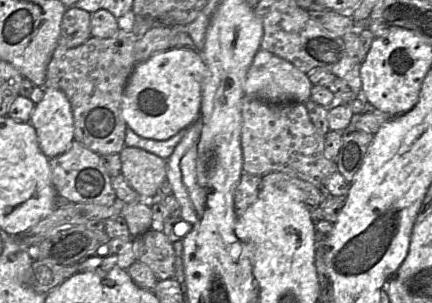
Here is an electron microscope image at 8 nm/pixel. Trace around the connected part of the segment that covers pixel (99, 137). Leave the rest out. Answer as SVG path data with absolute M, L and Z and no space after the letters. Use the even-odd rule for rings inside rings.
M119 29L108 38L90 37L81 45L66 48L58 45L47 67L44 89L61 90L68 98L74 121L74 140L86 148L106 155L120 153L125 146L127 124L122 118L121 100L126 83L135 67L134 47L138 36L131 31Z

